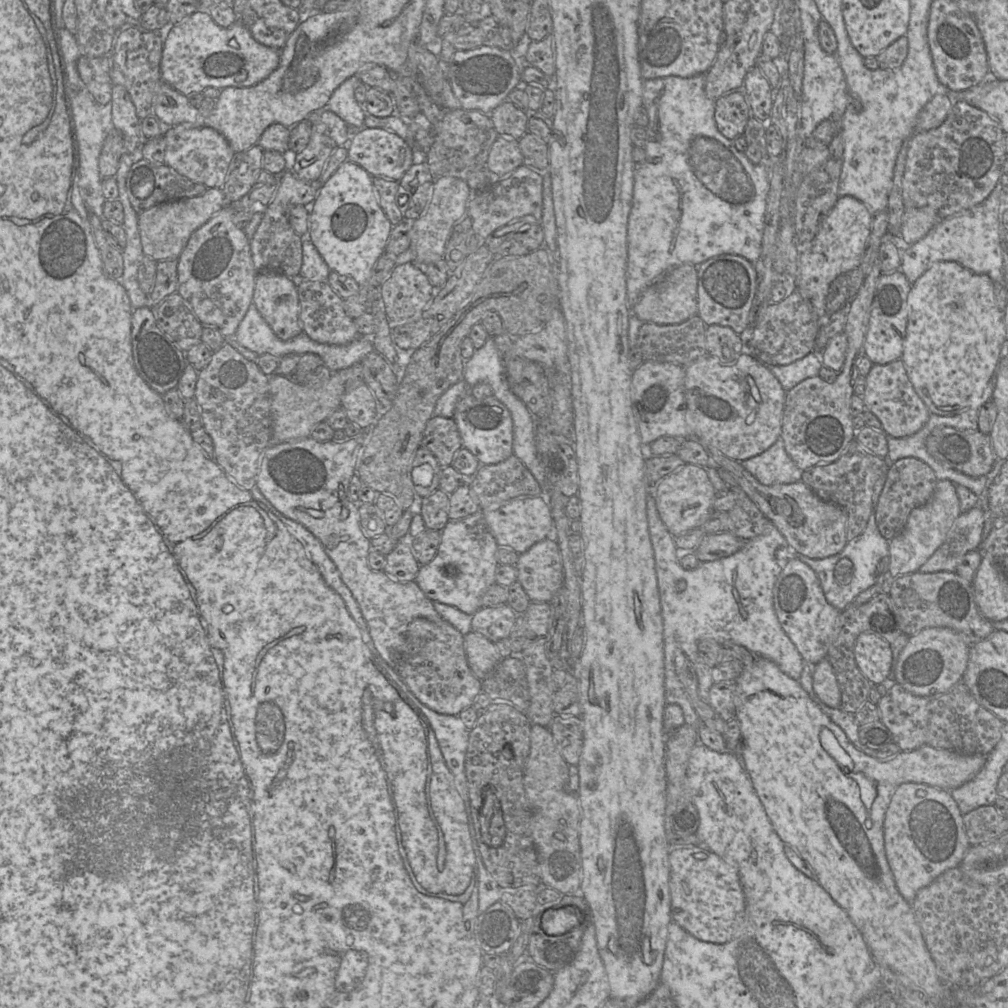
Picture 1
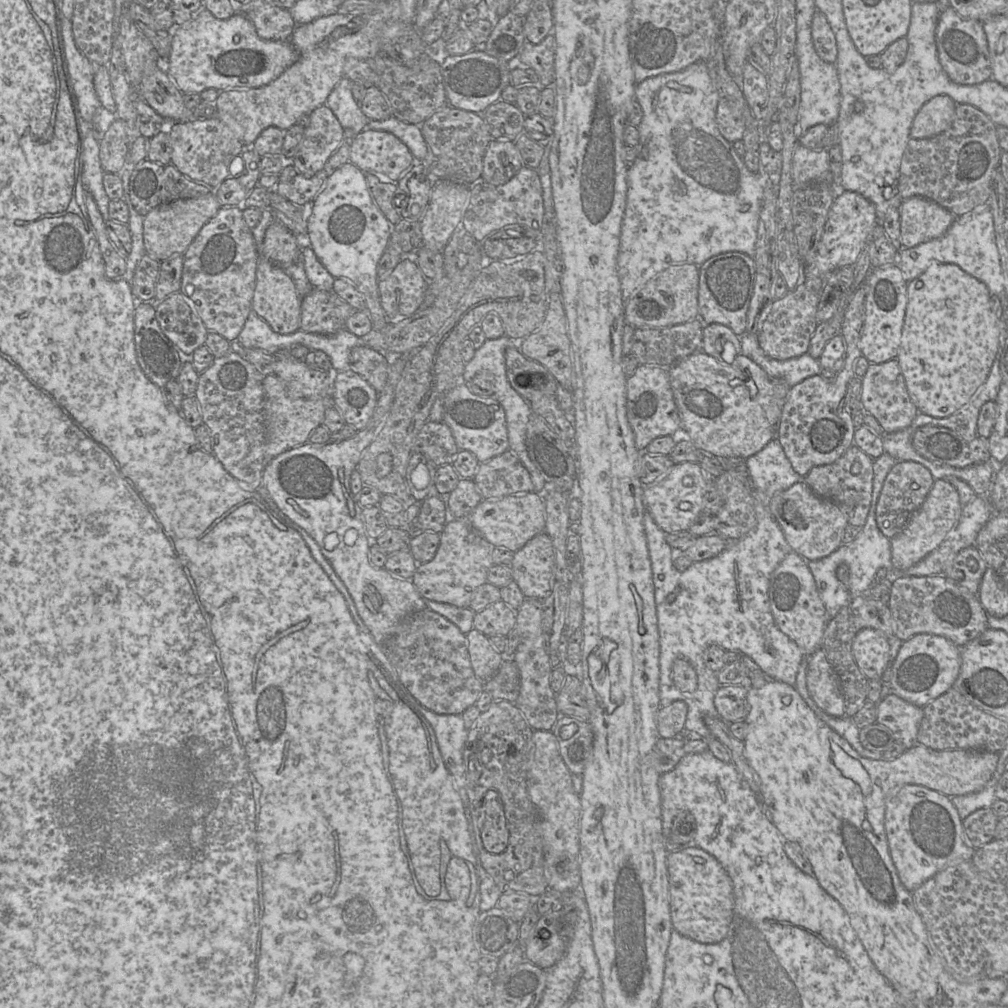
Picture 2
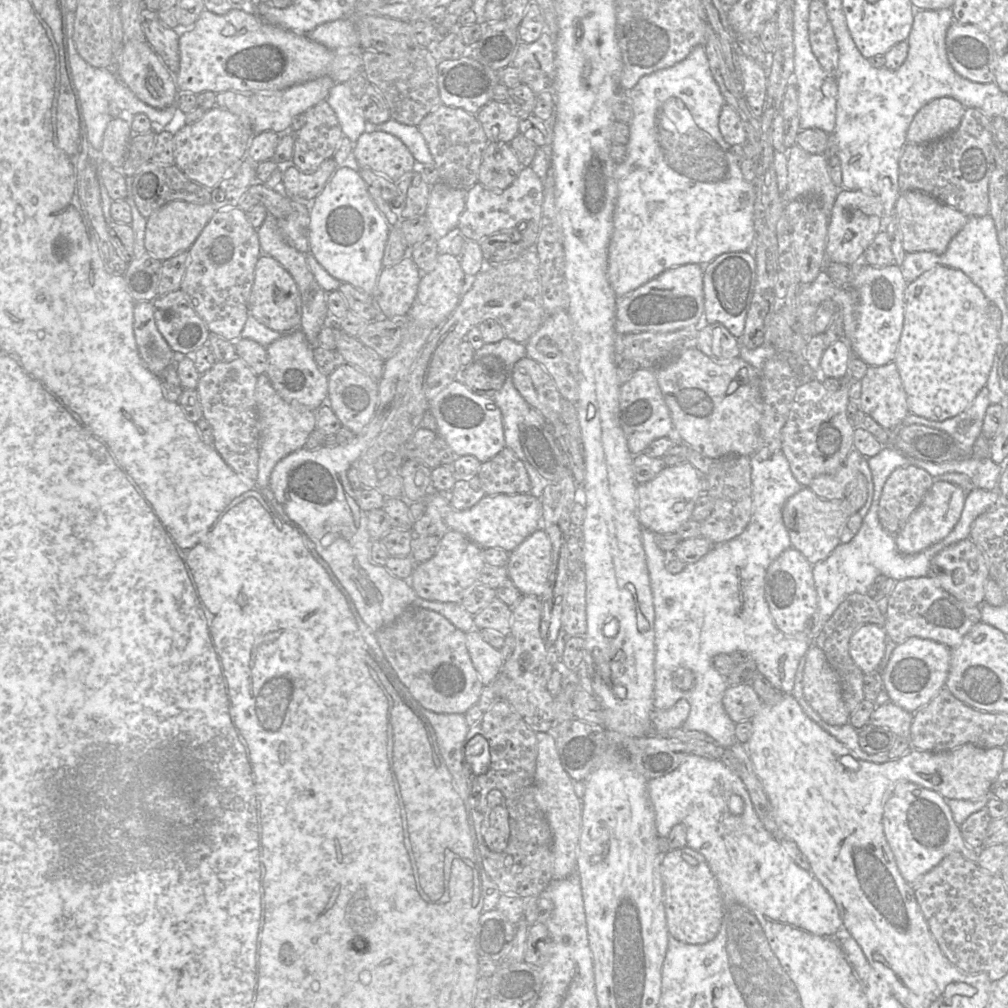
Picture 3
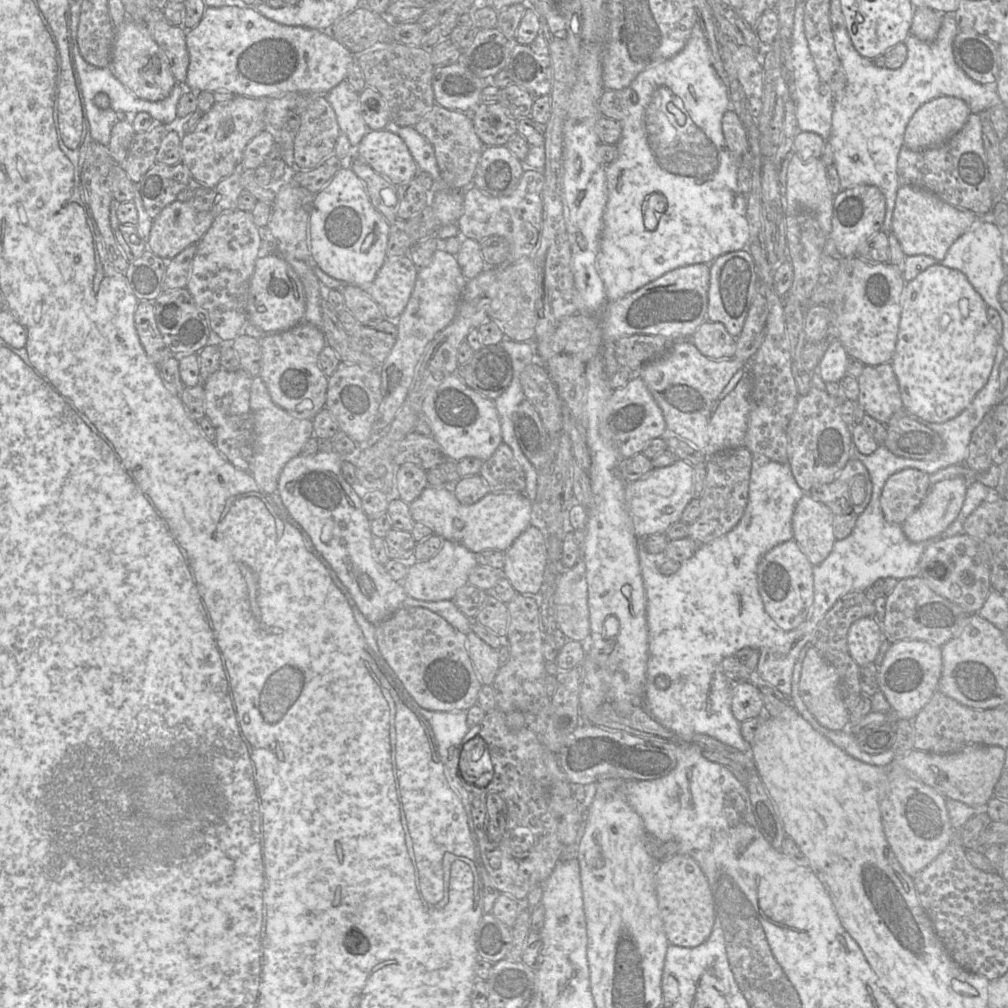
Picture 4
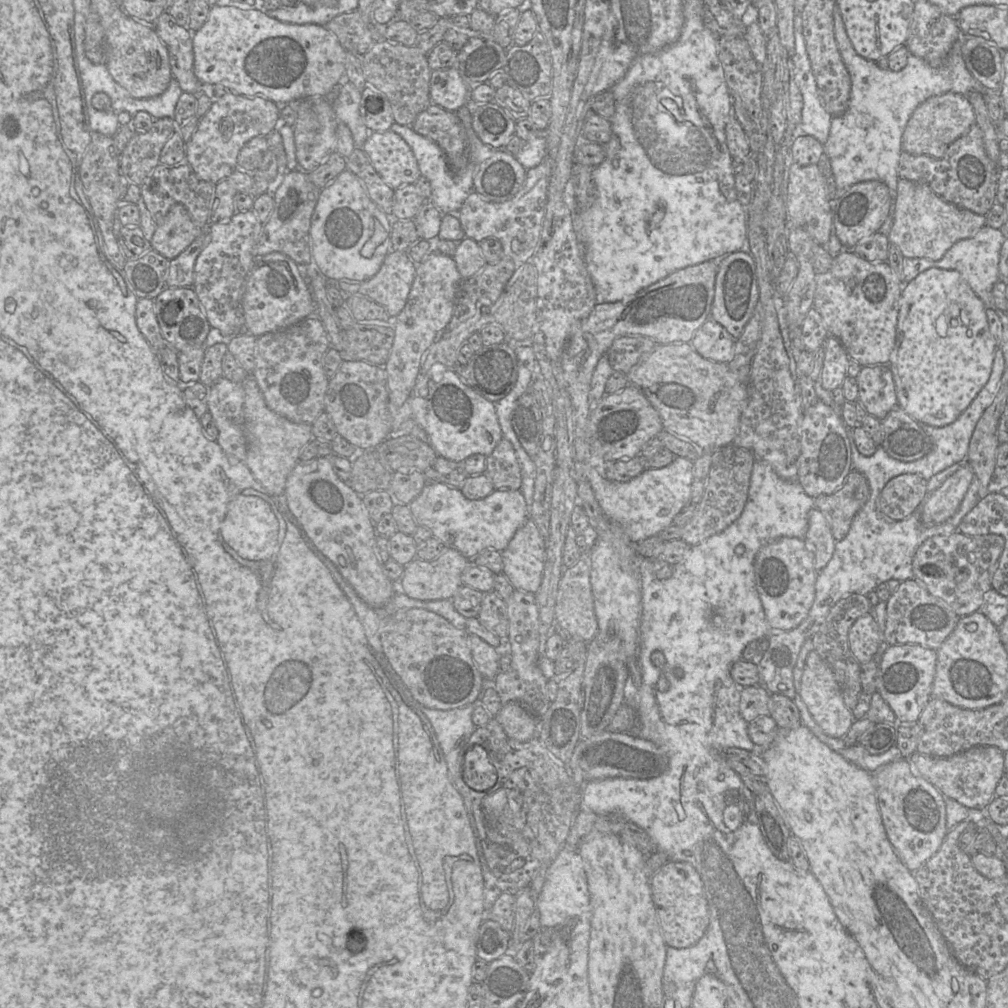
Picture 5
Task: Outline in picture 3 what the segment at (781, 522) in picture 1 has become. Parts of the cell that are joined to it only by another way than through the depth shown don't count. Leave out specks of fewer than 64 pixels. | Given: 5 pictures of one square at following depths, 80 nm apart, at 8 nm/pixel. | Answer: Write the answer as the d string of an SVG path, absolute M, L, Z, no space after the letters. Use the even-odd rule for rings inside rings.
M857 475L848 484L845 497L843 500L827 500L817 496L809 487L802 487L785 502L782 517L791 546L797 549L811 565L826 559L841 543L840 537L846 522L865 504L867 499L865 476Z

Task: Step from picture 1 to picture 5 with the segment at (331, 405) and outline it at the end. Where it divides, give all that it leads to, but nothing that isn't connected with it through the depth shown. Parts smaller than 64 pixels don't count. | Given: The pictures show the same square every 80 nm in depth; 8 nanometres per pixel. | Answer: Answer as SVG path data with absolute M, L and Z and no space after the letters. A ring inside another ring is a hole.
M252 375L247 376L242 384L244 387L244 422L247 440L244 463L254 478L265 488L268 495L279 496L284 493L287 478L300 461L302 449L313 439L312 425L292 422L271 410Z

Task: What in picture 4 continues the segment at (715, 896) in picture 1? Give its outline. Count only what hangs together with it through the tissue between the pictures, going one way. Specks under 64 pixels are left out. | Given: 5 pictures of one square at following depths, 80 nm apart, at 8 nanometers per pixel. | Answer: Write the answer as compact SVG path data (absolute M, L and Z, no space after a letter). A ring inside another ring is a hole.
M676 854L657 865L655 895L668 942L696 947L710 936L715 922L715 904L708 880L699 864L690 856Z

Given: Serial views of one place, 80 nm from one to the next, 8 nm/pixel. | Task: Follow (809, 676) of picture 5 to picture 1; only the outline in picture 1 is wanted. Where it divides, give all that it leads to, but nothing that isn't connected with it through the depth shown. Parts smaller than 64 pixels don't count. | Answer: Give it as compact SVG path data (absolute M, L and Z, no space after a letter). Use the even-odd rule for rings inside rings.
M827 657L813 666L813 690L825 705L831 708L841 706L841 691Z

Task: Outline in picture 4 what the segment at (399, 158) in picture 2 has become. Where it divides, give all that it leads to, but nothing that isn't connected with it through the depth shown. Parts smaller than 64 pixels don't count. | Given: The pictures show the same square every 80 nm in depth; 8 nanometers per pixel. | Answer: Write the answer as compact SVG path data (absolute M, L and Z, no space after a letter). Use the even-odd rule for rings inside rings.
M385 129L369 130L354 155L396 186L415 178L419 172L402 138Z

